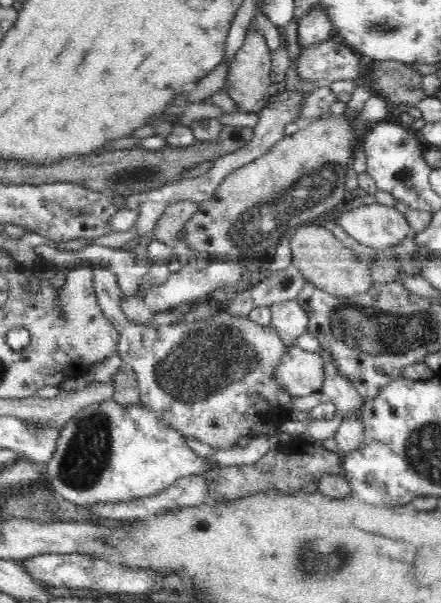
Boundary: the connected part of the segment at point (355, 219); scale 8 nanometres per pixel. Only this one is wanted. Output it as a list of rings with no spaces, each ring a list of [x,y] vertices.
[[[370,200],[365,205],[343,211],[336,223],[365,246],[385,250],[401,244],[405,238],[415,235],[409,221],[395,207],[381,205]]]

